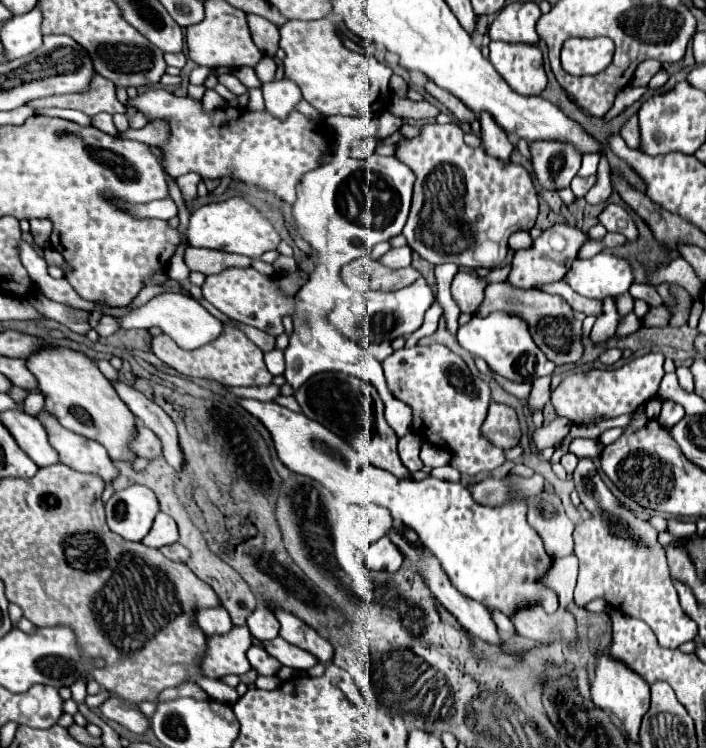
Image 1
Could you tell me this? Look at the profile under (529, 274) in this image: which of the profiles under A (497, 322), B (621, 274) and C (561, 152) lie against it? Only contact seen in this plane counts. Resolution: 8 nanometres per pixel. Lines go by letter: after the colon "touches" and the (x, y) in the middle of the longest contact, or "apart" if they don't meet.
A: apart
B: touches (569, 268)
C: apart

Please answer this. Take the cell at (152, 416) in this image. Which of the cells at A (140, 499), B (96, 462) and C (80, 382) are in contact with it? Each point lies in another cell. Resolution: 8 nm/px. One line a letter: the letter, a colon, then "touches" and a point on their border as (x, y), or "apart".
A: apart
B: apart
C: touches (124, 402)

